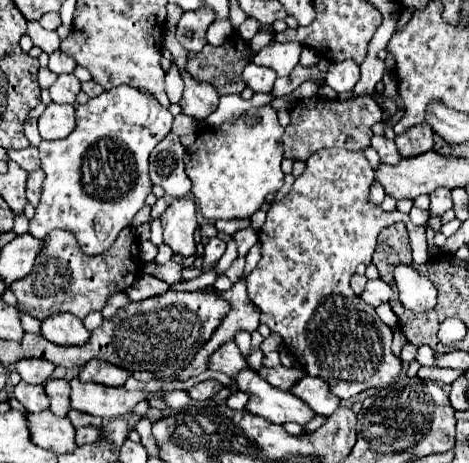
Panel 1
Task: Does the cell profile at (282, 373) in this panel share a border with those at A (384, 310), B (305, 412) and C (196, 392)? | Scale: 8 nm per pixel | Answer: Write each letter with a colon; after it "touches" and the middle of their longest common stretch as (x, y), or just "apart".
A: apart
B: touches (271, 384)
C: apart

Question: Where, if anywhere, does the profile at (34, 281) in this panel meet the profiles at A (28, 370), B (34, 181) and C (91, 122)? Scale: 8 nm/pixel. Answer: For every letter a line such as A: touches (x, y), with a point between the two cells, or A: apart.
A: apart
B: apart
C: touches (78, 243)

